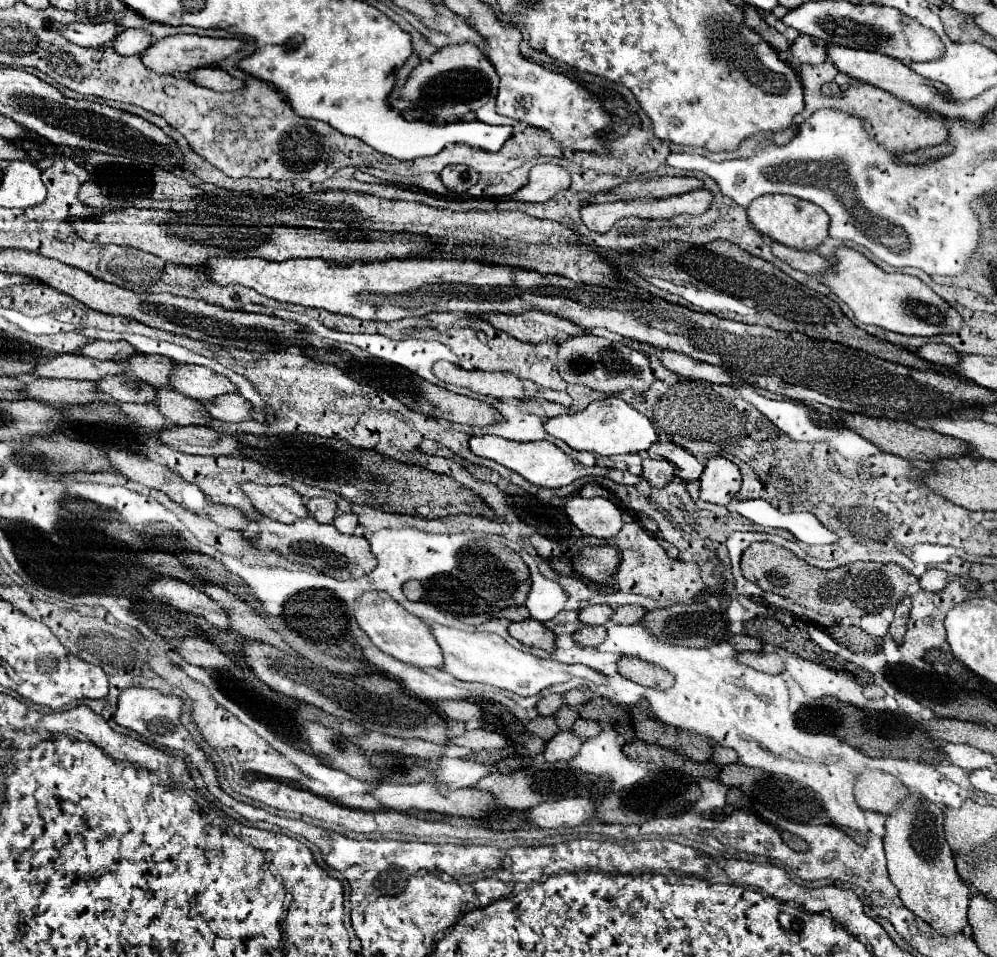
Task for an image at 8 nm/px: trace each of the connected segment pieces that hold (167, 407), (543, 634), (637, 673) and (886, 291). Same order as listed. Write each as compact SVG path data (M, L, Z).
M158 389L156 407L162 415L178 425L208 425L212 421L210 413L200 401L192 397L182 397L182 393L174 393L174 389Z
M526 619L522 623L510 623L508 633L528 647L538 647L548 653L554 653L556 649L556 635L550 633L550 629L546 629L540 621Z
M622 657L618 661L618 673L638 685L646 685L654 689L668 689L674 685L674 677L670 673L638 657Z
M840 247L836 251L836 257L832 259L832 271L828 271L820 279L824 285L830 287L836 297L840 297L854 311L860 323L878 325L894 333L918 337L958 333L958 329L962 327L960 313L918 277L902 273L884 273L858 251Z

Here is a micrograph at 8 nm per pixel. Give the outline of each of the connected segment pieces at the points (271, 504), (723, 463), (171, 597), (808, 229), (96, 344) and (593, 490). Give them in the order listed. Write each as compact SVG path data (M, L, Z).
M242 483L242 491L252 499L258 513L274 521L294 523L298 519L308 517L304 499L288 485L266 487L266 485L256 485L256 483Z
M712 457L708 459L706 469L700 477L700 499L708 503L726 505L736 497L740 485L740 469L724 457Z
M162 577L154 581L148 589L152 591L152 595L156 595L162 601L168 601L176 609L192 613L196 617L204 617L216 629L222 629L222 631L230 629L230 621L226 621L226 613L222 613L222 609L218 609L218 605L214 605L214 601L206 597L206 593L194 589L184 581Z
M762 195L754 199L748 207L748 221L758 233L798 251L816 251L816 247L828 237L830 227L830 219L824 209L790 195Z
M90 341L80 353L94 359L126 361L126 357L132 357L134 351L134 345L130 345L128 341Z
M588 483L588 485L584 485L584 487L582 487L580 495L582 495L582 497L610 497L610 491L606 491L606 489L604 489L604 487L600 487L600 485Z

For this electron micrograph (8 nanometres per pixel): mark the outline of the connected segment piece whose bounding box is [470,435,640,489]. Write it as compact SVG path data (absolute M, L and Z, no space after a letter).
M472 435L470 437L470 451L478 457L486 457L486 459L492 459L516 473L520 473L524 479L528 479L530 483L534 485L540 485L540 487L564 487L564 485L570 485L572 481L584 477L584 475L602 475L602 477L608 477L616 483L622 483L622 485L636 485L640 481L638 475L632 475L628 471L618 471L618 469L606 469L606 467L584 467L576 461L572 461L562 449L558 449L554 443L548 443L548 441L532 441L532 443L518 443L518 441L508 441L508 439L502 439L502 437L496 437L496 435L482 435L482 437L476 437Z

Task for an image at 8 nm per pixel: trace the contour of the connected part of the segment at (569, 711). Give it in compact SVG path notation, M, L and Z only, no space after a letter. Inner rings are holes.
M564 705L564 707L562 707L554 717L556 717L556 723L560 725L560 729L566 731L566 729L570 729L570 727L576 723L576 719L578 719L580 715L578 715L578 711L576 711L574 707Z

